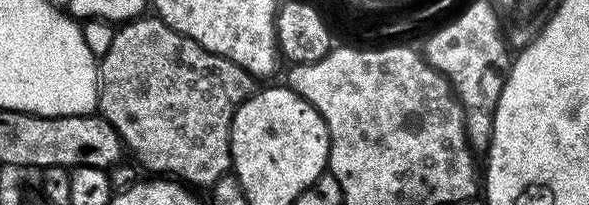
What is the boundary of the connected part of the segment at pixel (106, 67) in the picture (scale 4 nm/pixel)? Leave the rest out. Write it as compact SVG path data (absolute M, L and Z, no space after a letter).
M140 16L122 23L122 25L116 29L115 35L113 36L113 45L109 47L109 52L105 52L105 56L98 63L98 113L102 114L105 120L109 120L109 124L113 124L113 128L117 128L119 139L122 140L124 147L126 147L130 153L132 150L132 152L143 161L144 168L151 170L147 172L154 172L159 176L174 176L178 181L191 188L196 188L195 186L210 188L217 180L221 180L221 176L232 173L231 125L233 124L233 116L237 112L240 104L255 93L257 89L256 79L252 78L249 72L245 72L245 68L233 64L233 60L225 60L225 56L217 56L213 52L201 48L201 44L197 44L189 36L178 34L173 28L169 28L169 24L165 24L159 19L158 16L147 17L148 16Z

